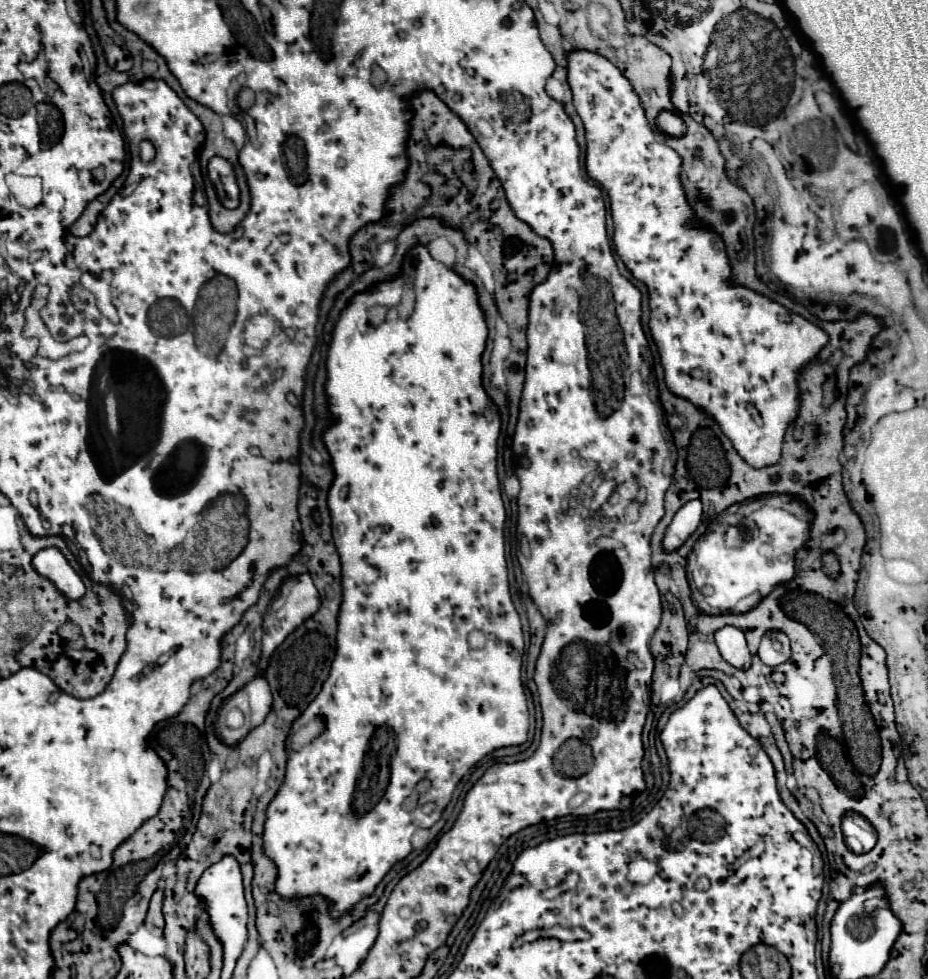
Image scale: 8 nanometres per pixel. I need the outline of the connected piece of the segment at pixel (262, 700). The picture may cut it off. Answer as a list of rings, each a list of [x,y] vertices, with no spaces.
[[[257,677],[255,681],[247,683],[243,689],[239,689],[247,695],[247,701],[249,701],[249,709],[251,709],[251,729],[257,727],[259,723],[263,723],[263,719],[267,717],[269,709],[271,709],[271,691],[269,691],[269,685],[263,677]]]

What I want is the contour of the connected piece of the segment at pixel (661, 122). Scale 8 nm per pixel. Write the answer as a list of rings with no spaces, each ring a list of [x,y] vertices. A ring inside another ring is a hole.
[[[661,111],[657,117],[657,126],[667,137],[679,137],[685,133],[685,123],[673,111]]]

